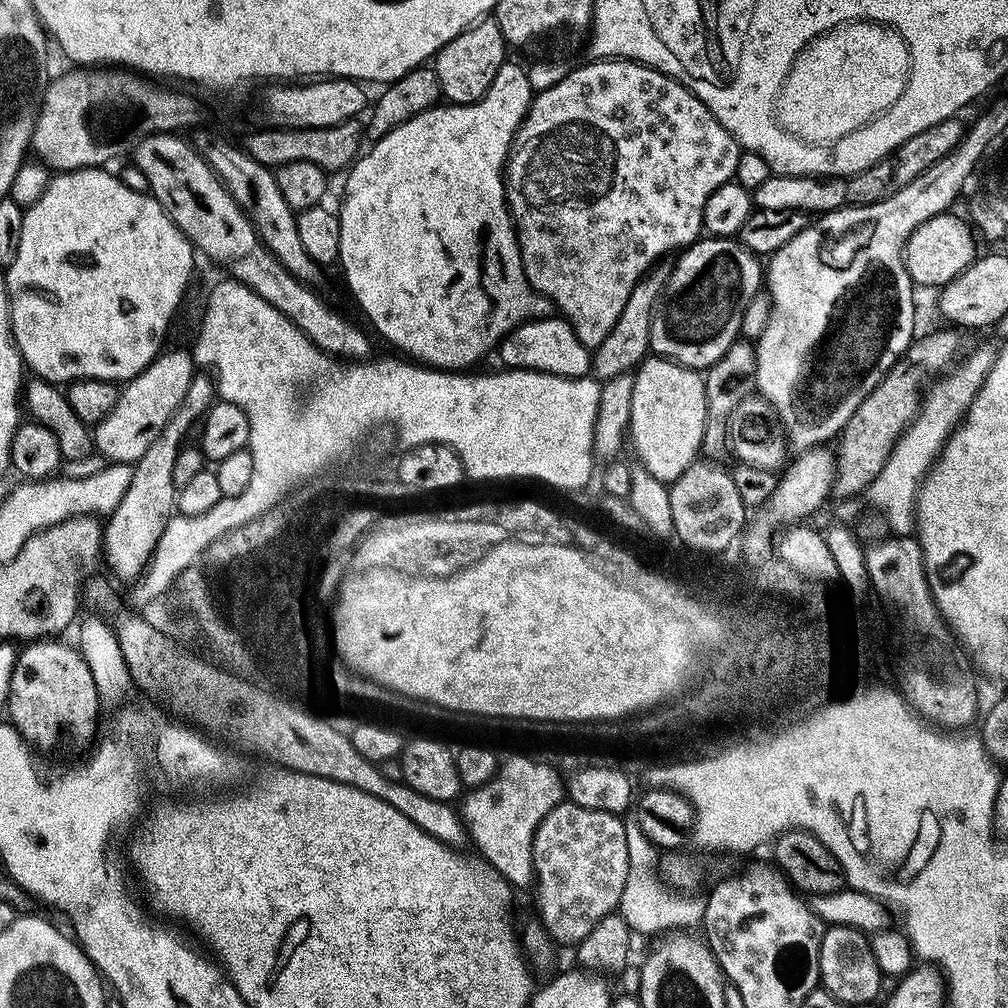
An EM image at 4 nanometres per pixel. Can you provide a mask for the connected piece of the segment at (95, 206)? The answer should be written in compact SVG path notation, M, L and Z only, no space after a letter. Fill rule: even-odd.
M80 168L76 172L53 175L46 194L42 194L42 198L38 198L38 202L34 202L34 206L25 211L22 242L18 242L18 258L14 258L14 262L6 268L12 329L27 371L33 377L48 380L57 386L67 386L73 380L127 382L142 374L142 370L146 370L146 366L150 366L165 347L168 327L171 326L172 319L184 300L184 291L192 280L192 256L194 257L192 243L185 238L182 230L178 230L162 205L150 194L143 196L130 190L130 186L122 183L119 175L112 173L111 176L108 170L100 168Z

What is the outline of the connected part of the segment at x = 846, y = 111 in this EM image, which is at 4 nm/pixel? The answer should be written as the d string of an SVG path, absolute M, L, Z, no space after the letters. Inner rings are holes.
M840 28L840 32L832 32L828 40L812 44L804 56L798 56L792 63L782 86L783 99L777 102L777 114L784 116L784 124L788 124L792 132L800 132L800 136L808 136L808 140L832 140L832 136L844 136L848 128L864 124L864 120L868 120L872 112L880 112L888 100L896 100L900 84L904 84L904 44L900 44L892 32L884 32L884 28Z

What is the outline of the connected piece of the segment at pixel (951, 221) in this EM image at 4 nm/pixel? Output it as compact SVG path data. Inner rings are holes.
M941 214L930 218L922 222L922 226L914 230L914 234L910 234L904 247L904 265L913 285L920 287L921 284L924 288L939 290L954 278L958 278L962 270L969 268L978 259L977 237L973 229L963 219L960 221L958 217L952 215Z

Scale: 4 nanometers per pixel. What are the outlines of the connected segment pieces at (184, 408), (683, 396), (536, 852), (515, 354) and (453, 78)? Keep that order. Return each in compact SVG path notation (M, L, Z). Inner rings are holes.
M204 374L193 375L190 390L186 390L186 398L178 402L174 414L170 414L158 438L150 442L146 454L142 454L142 458L138 458L132 465L133 477L130 486L117 508L107 517L102 556L120 580L135 581L144 571L149 558L154 554L154 546L158 546L158 538L162 538L162 530L166 530L166 522L170 522L176 512L176 459L188 439L190 426L198 419L207 417L212 403L217 403L218 400L215 383L209 377L207 380L200 375Z
M655 354L641 363L634 375L630 444L636 447L635 459L646 466L654 478L673 482L701 455L700 443L706 426L704 377L697 369Z
M562 802L558 806L554 806L554 810L550 810L550 814L546 814L546 818L542 818L542 822L532 839L532 864L536 868L534 893L536 892L536 904L540 907L539 923L544 925L553 941L559 942L561 945L564 943L575 946L580 943L582 938L586 938L586 934L590 934L590 930L594 930L594 926L598 922L602 922L602 918L606 918L606 914L619 909L622 890L626 886L626 878L628 877L628 863L630 862L630 854L628 853L630 837L628 837L628 832L620 820L623 819L615 812L586 810L586 806L578 806L571 802Z
M560 316L537 320L530 318L504 336L498 345L503 367L510 370L550 373L552 376L581 377L587 373L590 358L587 348L576 339L567 321Z
M494 18L477 20L458 38L446 42L434 57L434 67L438 74L441 97L449 104L473 104L488 93L494 82L494 74L506 62L506 54L510 49L502 38L502 30L498 30L498 22Z

